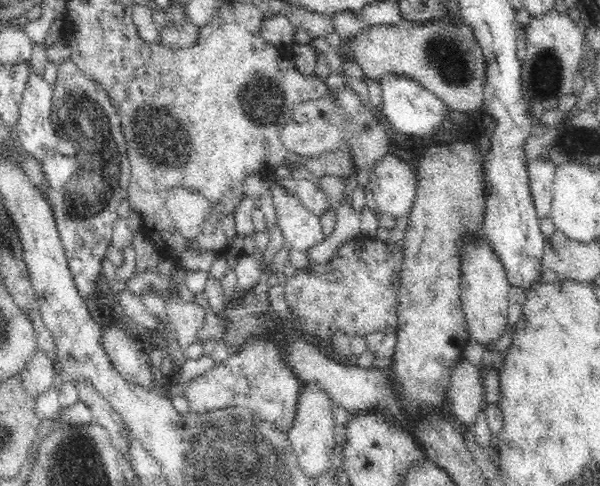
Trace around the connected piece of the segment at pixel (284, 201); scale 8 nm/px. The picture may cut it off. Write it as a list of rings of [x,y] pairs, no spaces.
[[[278,183],[274,184],[271,192],[276,207],[276,224],[291,248],[306,254],[311,247],[327,240],[322,234],[319,216],[306,209],[296,196],[288,195]]]

